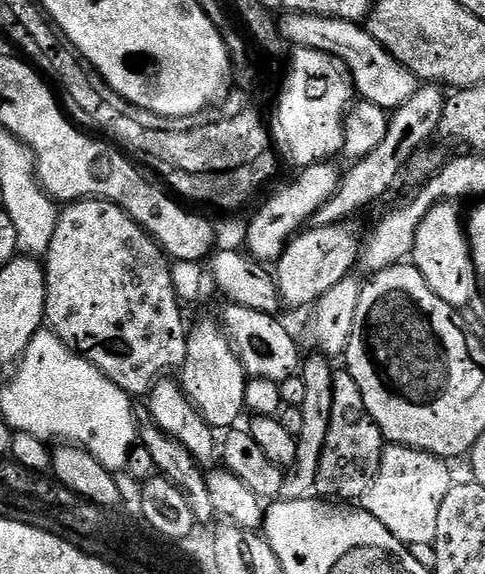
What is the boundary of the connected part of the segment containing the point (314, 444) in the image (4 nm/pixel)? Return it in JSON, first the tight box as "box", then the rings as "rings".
{"box":[282,354,334,499],"rings":[[[323,354],[320,355],[313,359],[305,358],[302,363],[304,400],[300,403],[300,431],[295,432],[296,461],[282,479],[284,499],[305,499],[316,491],[318,465],[326,443],[326,433],[329,432],[330,409],[334,407],[334,367],[323,359]]]}

